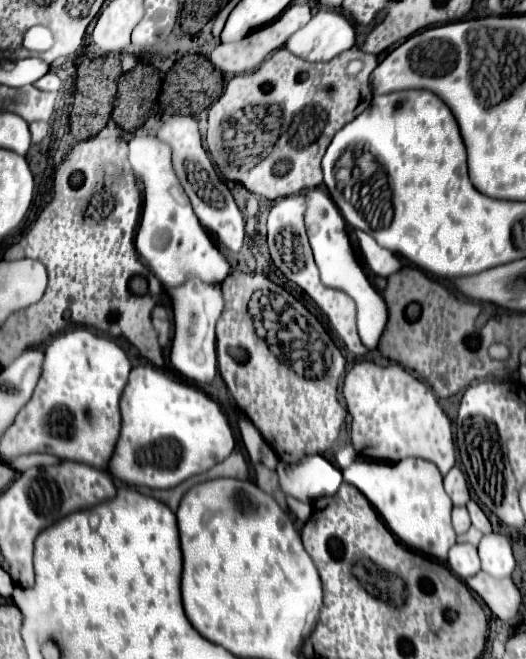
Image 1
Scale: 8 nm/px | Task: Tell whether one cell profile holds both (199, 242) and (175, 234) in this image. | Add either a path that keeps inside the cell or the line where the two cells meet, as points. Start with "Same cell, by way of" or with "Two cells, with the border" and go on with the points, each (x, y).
Same cell, by way of (186, 228)

